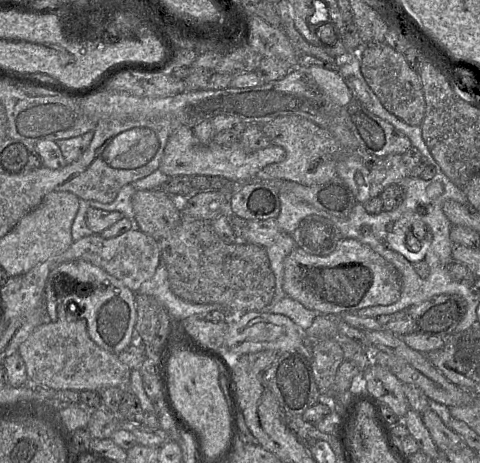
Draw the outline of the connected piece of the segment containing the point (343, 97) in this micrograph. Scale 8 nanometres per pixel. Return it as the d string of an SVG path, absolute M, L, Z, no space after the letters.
M311 65L308 72L322 92L335 104L346 106L352 100L352 93L336 68Z

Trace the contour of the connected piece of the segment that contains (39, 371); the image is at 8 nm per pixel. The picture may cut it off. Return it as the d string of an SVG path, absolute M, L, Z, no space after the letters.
M66 318L66 321L48 321L37 326L18 348L26 366L28 383L33 386L45 386L55 390L98 391L109 387L127 387L131 369L123 364L116 354L99 347L88 335L84 318Z

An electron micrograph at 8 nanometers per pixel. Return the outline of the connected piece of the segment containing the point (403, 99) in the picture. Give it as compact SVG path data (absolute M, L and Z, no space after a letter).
M386 43L364 45L358 53L362 75L367 84L390 113L412 126L421 126L425 115L425 98L419 74L407 62L404 54L394 50Z

